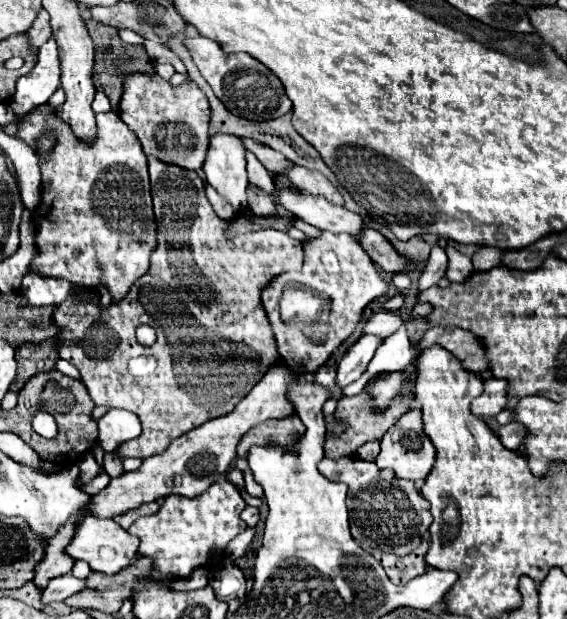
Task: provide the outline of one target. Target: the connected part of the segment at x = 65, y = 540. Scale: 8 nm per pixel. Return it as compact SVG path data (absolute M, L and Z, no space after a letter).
M73 520L69 524L65 524L55 538L51 538L47 542L47 548L45 548L45 558L37 564L37 572L35 572L35 578L33 582L37 584L37 588L45 588L47 582L55 576L63 576L63 574L69 574L71 568L73 568L73 558L69 558L63 550L65 546L69 544L73 536Z

